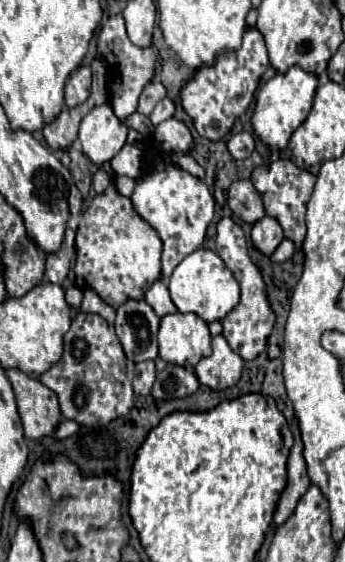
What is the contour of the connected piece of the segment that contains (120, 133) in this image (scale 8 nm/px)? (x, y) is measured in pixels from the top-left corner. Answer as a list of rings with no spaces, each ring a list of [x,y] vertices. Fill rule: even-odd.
[[[105,102],[103,106],[95,106],[81,122],[79,128],[79,142],[83,154],[95,164],[107,164],[125,144],[127,126],[111,114],[111,104]]]

